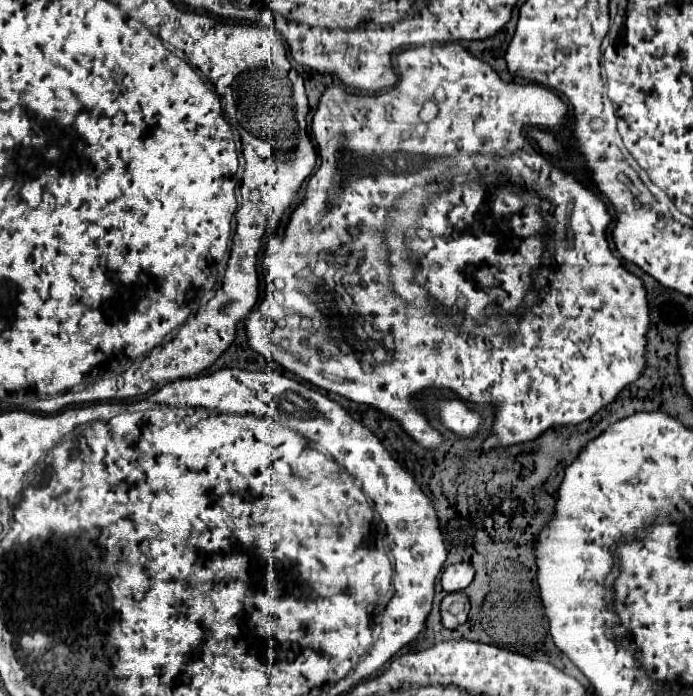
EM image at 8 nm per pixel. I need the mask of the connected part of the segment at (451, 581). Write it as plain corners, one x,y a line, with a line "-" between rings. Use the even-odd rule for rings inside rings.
455,563
449,565
443,575
441,575
441,587
447,593
455,593
455,591
463,591
465,587
469,587
469,583
473,581
473,567
467,563

